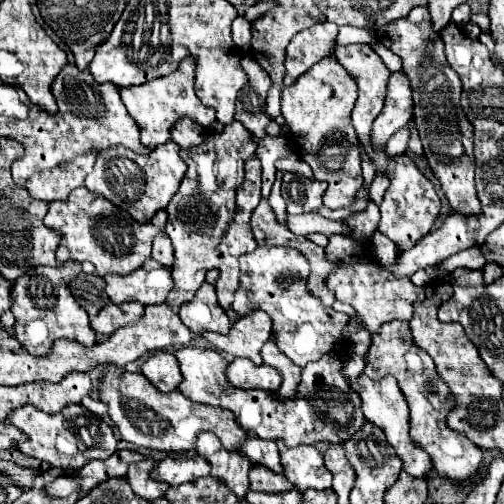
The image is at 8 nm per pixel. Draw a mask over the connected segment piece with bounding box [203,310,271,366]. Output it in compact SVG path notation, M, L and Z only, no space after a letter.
M255 310L247 316L241 316L229 330L229 334L221 336L215 332L205 332L203 338L235 358L247 358L255 366L261 366L261 348L271 338L271 318L263 310Z

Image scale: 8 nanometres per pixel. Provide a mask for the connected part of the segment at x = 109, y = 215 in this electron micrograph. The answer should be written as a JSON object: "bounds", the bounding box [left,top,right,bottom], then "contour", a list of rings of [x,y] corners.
{"bounds":[43,188,167,276],"contour":[[[75,188],[67,200],[63,202],[51,202],[47,216],[43,222],[61,234],[61,244],[57,248],[57,260],[77,260],[85,262],[89,260],[99,276],[107,274],[131,274],[133,270],[141,268],[145,260],[151,258],[151,244],[157,234],[165,230],[167,214],[165,210],[159,210],[149,224],[139,224],[125,214],[125,210],[117,210],[109,200],[95,196],[93,192],[81,188]]]}

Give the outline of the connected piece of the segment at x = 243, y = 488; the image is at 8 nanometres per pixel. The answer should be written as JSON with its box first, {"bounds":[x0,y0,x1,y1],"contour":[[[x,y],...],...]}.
{"bounds":[197,432,253,498],"contour":[[[201,432],[197,438],[197,452],[211,464],[211,476],[219,478],[229,486],[237,498],[245,498],[249,492],[249,470],[253,464],[235,450],[225,450],[217,436],[211,432]]]}

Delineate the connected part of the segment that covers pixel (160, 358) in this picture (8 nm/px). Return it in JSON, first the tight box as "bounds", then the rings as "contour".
{"bounds":[143,352,181,394],"contour":[[[157,352],[147,358],[147,362],[143,364],[143,374],[161,394],[169,394],[181,384],[177,358],[169,352]]]}

